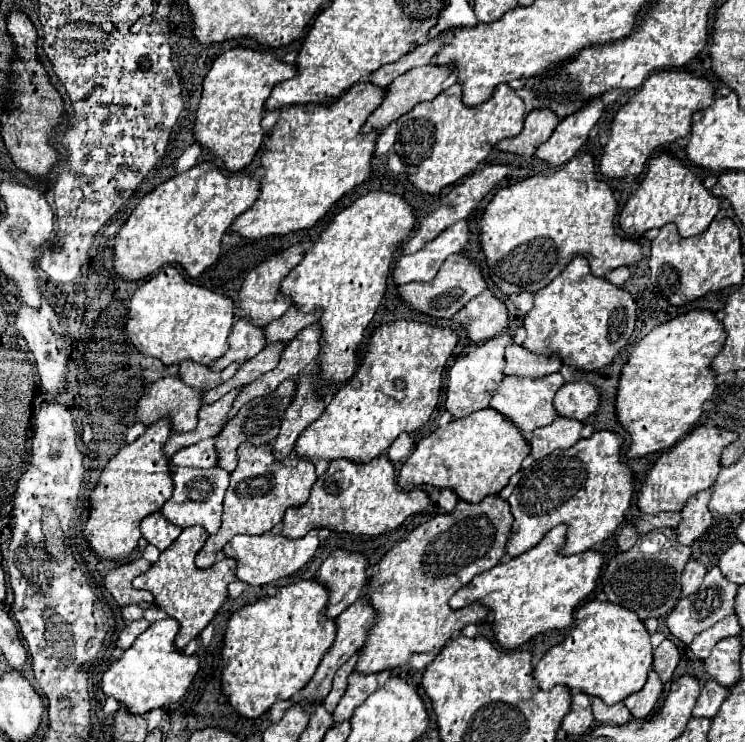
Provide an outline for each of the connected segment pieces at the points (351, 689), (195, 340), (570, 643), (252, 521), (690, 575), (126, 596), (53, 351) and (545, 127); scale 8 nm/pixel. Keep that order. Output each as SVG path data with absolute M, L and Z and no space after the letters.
M351 673L349 675L349 685L345 695L341 697L339 705L333 711L333 725L339 725L343 721L349 721L353 711L379 687L377 685L377 675L361 675L361 673Z
M163 267L159 273L155 273L149 281L139 285L131 297L129 303L129 315L127 315L127 337L135 345L135 349L143 355L159 359L163 365L175 365L179 361L191 359L201 365L211 365L215 359L219 359L227 349L227 337L233 327L233 301L217 295L205 287L193 285L181 277L181 273L175 267Z
M587 601L577 607L573 631L543 655L533 667L533 677L539 689L565 685L589 697L599 697L607 705L615 705L643 689L645 677L653 665L651 659L653 649L649 633L633 611L607 601Z
M241 445L237 449L237 469L231 473L229 487L223 499L223 523L221 529L207 539L203 549L195 557L199 569L211 567L217 559L217 553L235 537L235 535L263 535L271 531L285 515L289 507L299 507L309 499L309 491L317 481L315 467L311 461L297 457L295 453L277 463L267 445L253 447Z
M689 559L685 569L683 569L683 575L681 575L681 591L683 591L683 595L695 593L699 589L699 585L701 585L705 573L707 573L707 569L699 561Z
M139 557L131 563L125 563L125 565L119 565L115 569L111 569L105 577L105 587L107 591L113 595L113 599L119 603L119 605L129 605L129 603L153 603L153 595L151 593L145 593L145 591L139 591L139 589L133 589L131 581L145 573L145 569L149 569L151 565Z
M41 299L39 309L33 309L33 307L25 305L23 301L19 301L19 309L17 309L15 317L17 317L15 327L25 337L31 353L35 355L35 363L37 363L37 371L39 371L43 389L47 393L53 393L53 395L63 393L65 387L67 387L65 377L67 377L67 359L69 359L69 355L65 351L66 342L63 331L61 331L59 317L47 303L47 299Z
M551 109L531 111L523 123L523 131L513 139L503 139L497 143L497 149L503 153L515 155L533 155L541 143L545 143L553 129L557 127L557 117Z

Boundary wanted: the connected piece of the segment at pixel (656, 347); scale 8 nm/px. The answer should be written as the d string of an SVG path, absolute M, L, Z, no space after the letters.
M689 311L645 335L629 353L617 385L615 415L631 435L629 459L669 449L699 421L703 403L715 391L711 361L725 343L725 329L711 311Z

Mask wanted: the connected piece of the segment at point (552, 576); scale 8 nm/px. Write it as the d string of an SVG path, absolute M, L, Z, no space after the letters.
M559 525L555 529L551 529L543 541L539 545L535 545L533 549L529 549L527 553L509 559L507 563L499 563L493 569L477 575L471 579L469 585L461 587L459 591L455 591L455 595L451 597L449 605L451 609L463 609L467 605L479 603L485 605L489 609L487 615L487 623L491 623L491 631L499 643L501 649L513 651L517 647L521 647L523 643L527 643L531 637L551 631L551 629L565 629L573 623L573 611L575 607L595 589L597 585L597 577L601 573L601 565L603 565L603 555L599 551L585 551L579 555L561 555L559 549L565 543L565 525Z

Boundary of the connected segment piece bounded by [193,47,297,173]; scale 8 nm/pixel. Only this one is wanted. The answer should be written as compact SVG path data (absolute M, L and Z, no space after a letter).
M237 47L219 55L203 79L203 93L193 125L195 143L221 159L227 171L237 173L245 169L265 139L261 119L273 85L295 77L295 71L297 69L293 65L281 63L265 51Z

